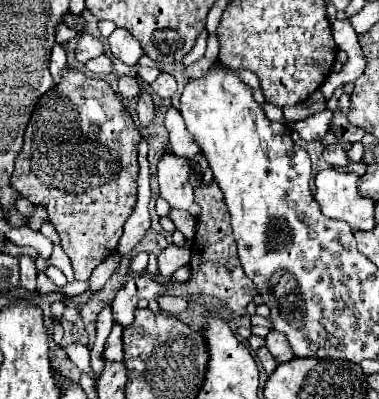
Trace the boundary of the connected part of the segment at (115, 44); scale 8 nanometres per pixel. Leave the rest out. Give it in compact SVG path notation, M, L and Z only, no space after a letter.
M116 28L116 30L110 34L110 38L108 38L108 48L110 48L110 52L112 52L114 58L122 60L122 62L128 64L128 66L136 64L138 58L144 54L144 50L140 48L138 40L132 38L132 36L128 34L128 30L124 30L124 28Z

